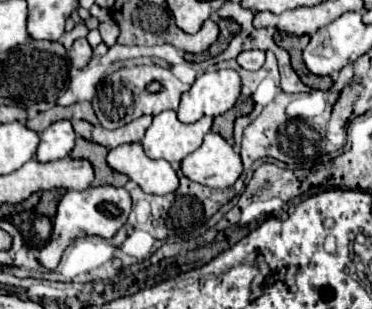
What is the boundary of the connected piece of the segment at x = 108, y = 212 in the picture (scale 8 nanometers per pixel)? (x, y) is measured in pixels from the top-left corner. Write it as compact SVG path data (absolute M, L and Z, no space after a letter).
M100 185L100 187L88 187L84 191L66 191L66 195L58 203L58 211L52 221L54 223L52 239L40 251L40 259L38 259L40 265L50 271L56 269L60 263L60 255L76 237L82 235L100 235L104 239L114 237L114 233L126 223L130 209L132 209L132 201L124 187Z

